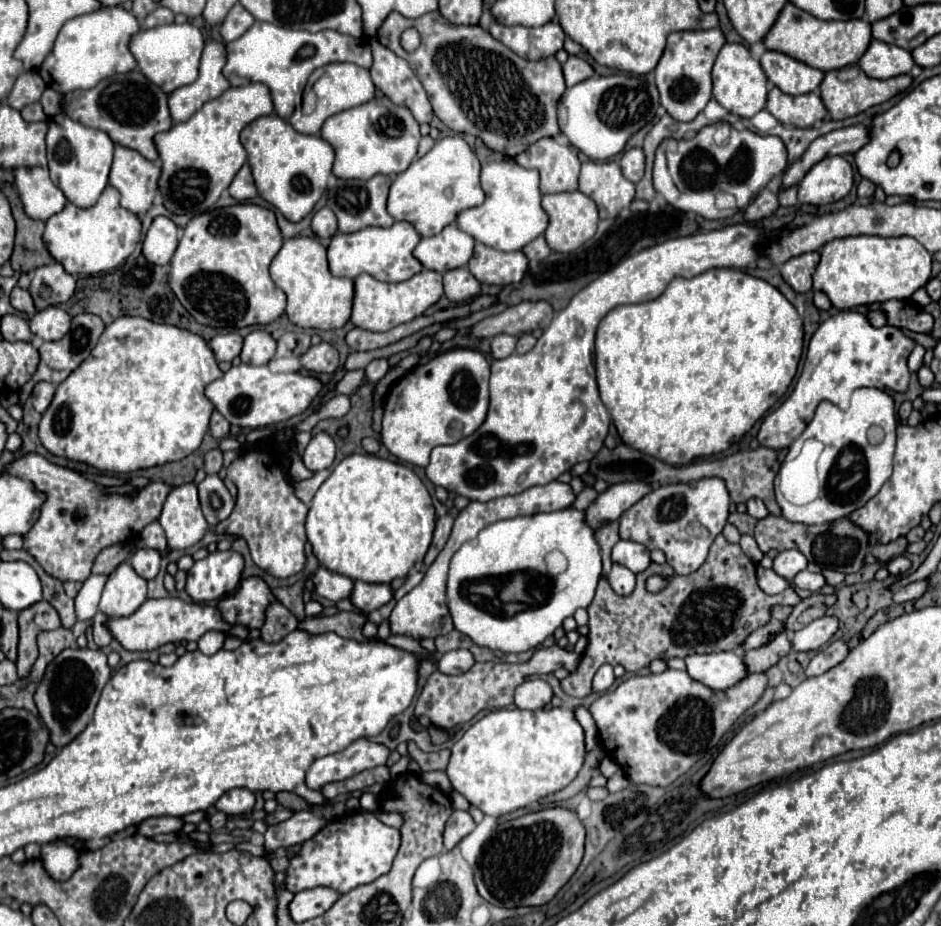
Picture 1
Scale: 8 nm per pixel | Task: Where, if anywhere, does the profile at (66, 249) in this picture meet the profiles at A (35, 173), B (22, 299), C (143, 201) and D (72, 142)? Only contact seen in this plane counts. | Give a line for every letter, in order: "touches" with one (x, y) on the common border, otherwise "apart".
A: touches (57, 212)
B: apart
C: touches (120, 203)
D: touches (89, 206)

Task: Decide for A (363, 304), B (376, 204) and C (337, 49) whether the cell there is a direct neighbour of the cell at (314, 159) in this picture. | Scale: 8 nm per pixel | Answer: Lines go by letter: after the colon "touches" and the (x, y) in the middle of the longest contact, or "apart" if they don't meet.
A: apart
B: touches (327, 185)
C: touches (280, 116)

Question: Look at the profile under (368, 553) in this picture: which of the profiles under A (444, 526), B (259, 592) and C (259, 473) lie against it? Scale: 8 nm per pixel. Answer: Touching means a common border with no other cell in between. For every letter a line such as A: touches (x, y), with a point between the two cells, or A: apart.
A: touches (430, 541)
B: apart
C: touches (304, 527)

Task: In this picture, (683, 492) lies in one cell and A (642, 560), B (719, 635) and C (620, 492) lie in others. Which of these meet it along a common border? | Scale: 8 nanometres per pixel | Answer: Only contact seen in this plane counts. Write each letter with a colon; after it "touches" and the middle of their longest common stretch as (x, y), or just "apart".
A: touches (636, 542)
B: touches (699, 566)
C: touches (634, 503)

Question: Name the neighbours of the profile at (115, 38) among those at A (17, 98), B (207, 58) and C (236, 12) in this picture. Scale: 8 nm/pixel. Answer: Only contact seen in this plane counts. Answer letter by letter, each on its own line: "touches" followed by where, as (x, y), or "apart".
A: touches (43, 78)
B: apart
C: apart

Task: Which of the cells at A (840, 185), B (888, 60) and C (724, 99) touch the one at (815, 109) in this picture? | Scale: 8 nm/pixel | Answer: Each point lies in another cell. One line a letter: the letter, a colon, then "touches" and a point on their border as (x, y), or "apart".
A: apart
B: apart
C: touches (766, 96)

